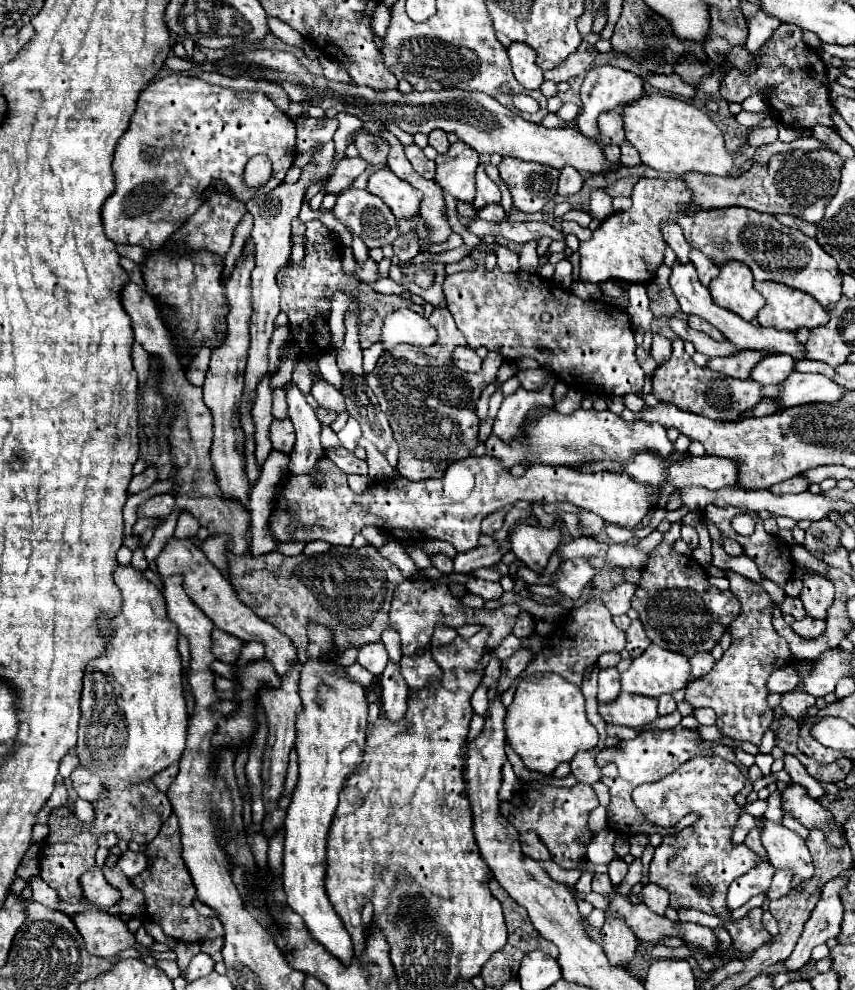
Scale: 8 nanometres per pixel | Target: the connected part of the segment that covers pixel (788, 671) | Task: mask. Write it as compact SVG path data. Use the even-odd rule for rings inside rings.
M785 665L771 673L771 677L767 679L767 691L769 693L787 693L787 691L795 689L797 683L799 683L797 671L791 665Z

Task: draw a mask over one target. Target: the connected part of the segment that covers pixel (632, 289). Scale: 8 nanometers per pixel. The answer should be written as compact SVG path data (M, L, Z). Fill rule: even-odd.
M632 283L629 286L628 293L629 307L626 309L626 312L631 322L635 322L638 326L643 328L644 341L642 347L650 353L653 333L649 327L654 316L649 307L650 301L647 295L646 286L641 283Z

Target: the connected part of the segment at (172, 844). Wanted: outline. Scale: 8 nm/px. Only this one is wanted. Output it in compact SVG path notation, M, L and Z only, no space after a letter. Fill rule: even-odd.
M171 815L159 835L153 839L149 847L145 847L149 853L149 865L143 873L133 877L133 885L137 885L139 891L145 895L145 911L147 917L155 923L159 923L165 931L165 935L181 941L181 943L199 943L205 939L221 937L223 925L215 917L203 917L195 911L193 901L197 899L193 879L189 875L187 865L181 859L181 839L179 839L179 821L177 815ZM159 845L159 847L157 847Z

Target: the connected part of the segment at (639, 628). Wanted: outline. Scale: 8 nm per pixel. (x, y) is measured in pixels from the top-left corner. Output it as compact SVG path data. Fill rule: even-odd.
M639 619L631 621L631 625L629 625L629 629L625 631L625 635L627 635L627 647L625 647L625 649L631 653L631 657L639 657L639 655L651 645L651 641L649 641L649 637L645 635L643 625L641 625Z

